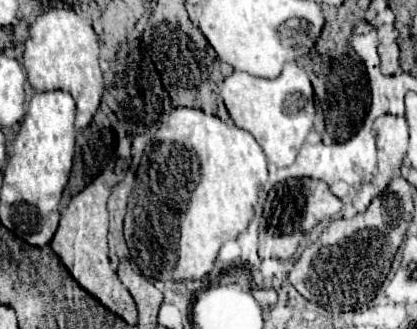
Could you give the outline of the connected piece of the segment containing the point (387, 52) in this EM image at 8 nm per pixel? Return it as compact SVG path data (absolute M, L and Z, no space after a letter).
M379 26L379 58L383 74L397 74L399 68L399 48L397 48L397 30L393 26Z

